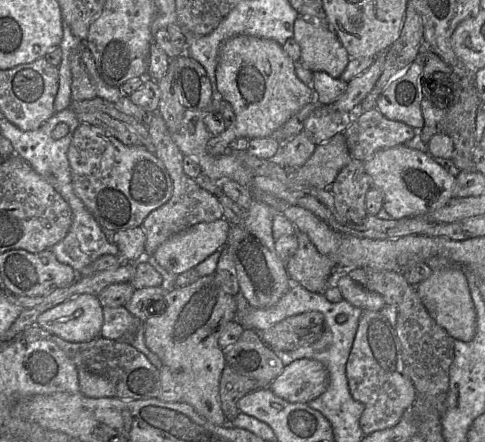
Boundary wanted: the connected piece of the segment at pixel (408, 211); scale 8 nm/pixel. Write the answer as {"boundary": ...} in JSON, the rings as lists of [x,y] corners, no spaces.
{"boundary":[[[399,145],[377,152],[364,162],[371,186],[378,189],[384,198],[383,208],[391,219],[423,217],[444,206],[453,196],[456,177],[438,164],[432,155]]]}

